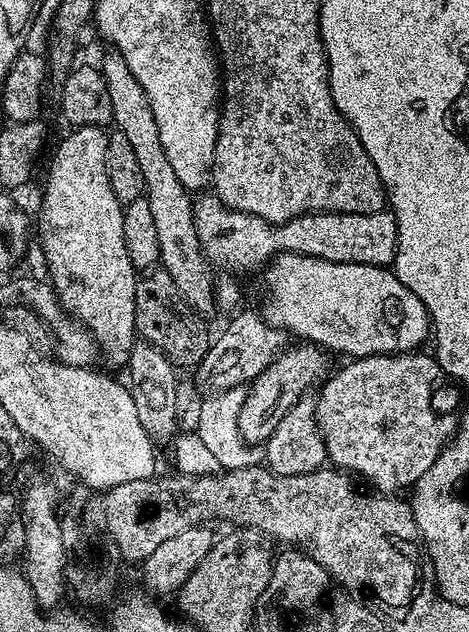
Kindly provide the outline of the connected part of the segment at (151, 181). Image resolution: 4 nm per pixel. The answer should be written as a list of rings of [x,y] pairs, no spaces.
[[[109,53],[104,63],[99,64],[99,69],[104,74],[106,90],[110,93],[112,123],[123,133],[126,141],[130,141],[142,169],[144,195],[149,201],[158,237],[159,266],[170,273],[174,285],[178,285],[178,293],[182,293],[184,300],[195,309],[197,315],[208,317],[218,307],[217,284],[212,283],[213,268],[200,249],[198,229],[194,225],[192,212],[193,196],[184,188],[182,181],[178,181],[170,160],[166,158],[166,151],[162,149],[162,137],[158,137],[158,123],[154,121],[154,109],[150,109],[150,101],[142,85],[138,85],[138,77],[130,73],[130,65],[126,65],[121,55]]]

